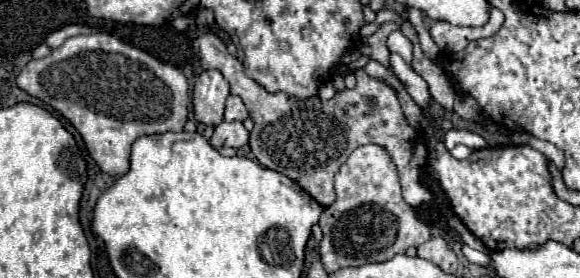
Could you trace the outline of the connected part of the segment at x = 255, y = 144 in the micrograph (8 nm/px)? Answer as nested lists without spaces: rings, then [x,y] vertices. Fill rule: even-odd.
[[[208,32],[194,38],[192,48],[198,52],[202,68],[220,70],[230,82],[230,92],[240,96],[246,104],[250,118],[254,120],[254,130],[250,132],[248,144],[256,160],[262,166],[294,180],[322,206],[330,206],[336,200],[332,184],[336,170],[346,162],[352,150],[364,144],[376,144],[388,150],[390,160],[398,170],[406,204],[420,206],[432,200],[430,190],[420,182],[420,166],[426,164],[426,144],[424,140],[418,140],[418,130],[406,122],[396,92],[388,84],[370,78],[362,70],[356,70],[358,84],[354,90],[336,92],[336,96],[324,104],[318,100],[318,96],[298,100],[284,92],[270,94],[258,82],[246,76],[244,66],[228,54],[226,46],[216,34]],[[292,122],[298,124],[298,132],[292,132]]]

